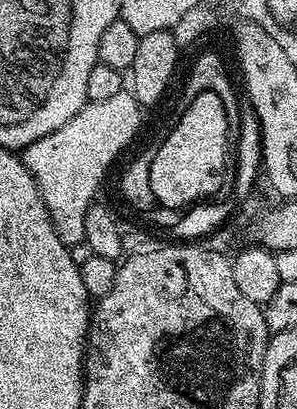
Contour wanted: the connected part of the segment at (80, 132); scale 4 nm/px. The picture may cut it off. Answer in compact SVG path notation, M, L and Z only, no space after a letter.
M126 89L115 93L115 97L107 97L107 101L86 102L85 107L79 109L79 113L71 117L71 121L67 121L67 125L59 125L55 133L39 137L39 141L27 145L20 152L25 168L33 174L33 180L37 182L37 188L47 205L47 213L51 217L57 236L63 240L66 247L77 249L77 246L80 248L84 244L89 208L98 198L97 190L100 189L109 166L116 161L117 154L136 137L137 130L141 127L141 114L141 104L133 96L132 90Z

